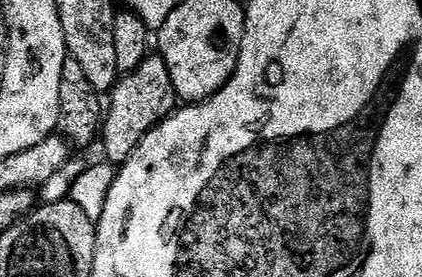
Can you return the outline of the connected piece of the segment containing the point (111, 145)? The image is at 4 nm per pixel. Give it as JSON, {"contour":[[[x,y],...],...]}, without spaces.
{"contour":[[[150,55],[134,71],[123,74],[106,97],[106,112],[102,117],[102,142],[104,153],[111,164],[119,167],[138,147],[138,143],[154,127],[161,125],[170,114],[176,112],[178,98],[170,71],[158,55]]]}

